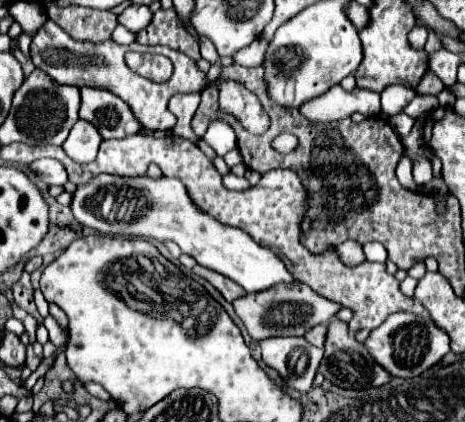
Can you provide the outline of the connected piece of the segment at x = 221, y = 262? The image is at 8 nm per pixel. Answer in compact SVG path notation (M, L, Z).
M103 173L75 189L71 211L81 225L91 227L99 233L175 241L181 251L191 255L199 265L233 279L247 293L265 291L273 285L297 283L297 279L287 271L279 255L257 245L245 231L227 227L199 211L191 203L185 185L179 179L171 179L165 175L161 179L151 179Z

